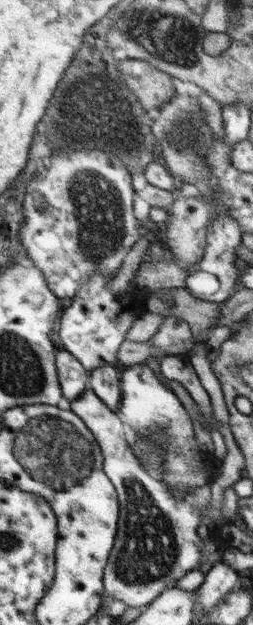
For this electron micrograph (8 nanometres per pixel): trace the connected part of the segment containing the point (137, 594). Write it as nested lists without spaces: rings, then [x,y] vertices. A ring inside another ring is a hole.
[[[85,389],[76,399],[65,404],[65,408],[75,412],[75,415],[83,421],[88,431],[95,436],[99,443],[99,450],[103,456],[103,472],[116,490],[119,500],[118,536],[114,541],[114,549],[111,550],[110,560],[103,570],[103,586],[106,596],[116,601],[125,603],[128,608],[144,607],[149,604],[162,590],[175,586],[176,581],[189,571],[199,568],[199,564],[208,563],[211,567],[221,561],[224,547],[217,547],[209,538],[199,541],[196,527],[200,525],[200,516],[194,504],[190,500],[174,499],[166,486],[152,479],[139,461],[133,456],[131,448],[126,442],[122,425],[116,414],[110,411],[102,401],[94,395],[90,389]]]

